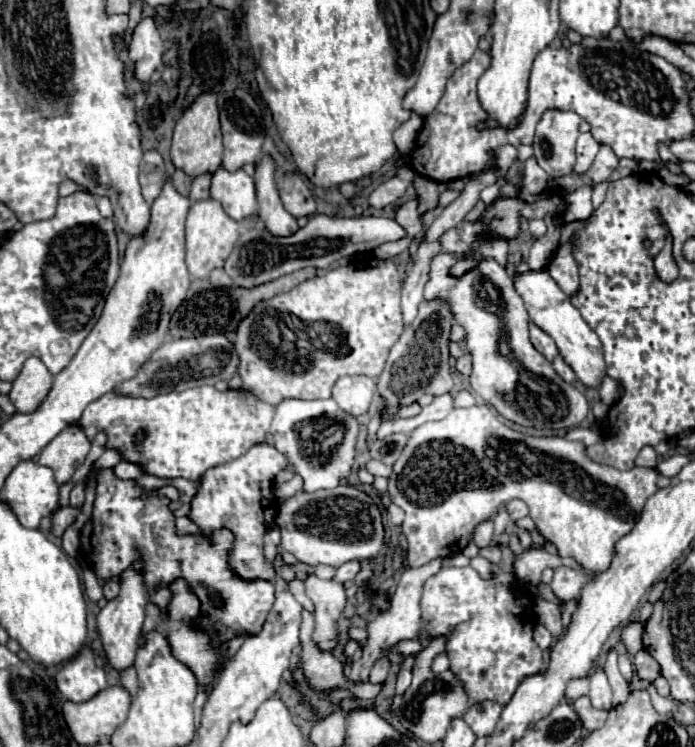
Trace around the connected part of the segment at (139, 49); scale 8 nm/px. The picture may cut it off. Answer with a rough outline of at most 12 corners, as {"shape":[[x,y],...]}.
{"shape":[[144,16],[130,40],[138,80],[162,66],[164,40],[154,16]]}

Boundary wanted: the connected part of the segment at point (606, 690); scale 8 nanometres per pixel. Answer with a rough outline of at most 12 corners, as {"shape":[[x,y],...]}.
{"shape":[[604,670],[590,676],[590,700],[612,708],[612,690]]}

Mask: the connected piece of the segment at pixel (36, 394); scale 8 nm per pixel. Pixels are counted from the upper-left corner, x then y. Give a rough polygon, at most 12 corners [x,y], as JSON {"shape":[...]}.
{"shape":[[28,358],[8,394],[18,412],[44,402],[54,378],[40,358]]}

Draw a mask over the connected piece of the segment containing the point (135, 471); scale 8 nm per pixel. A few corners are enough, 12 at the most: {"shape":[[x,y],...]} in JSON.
{"shape":[[118,462],[112,470],[120,480],[132,480],[142,470],[130,462]]}

